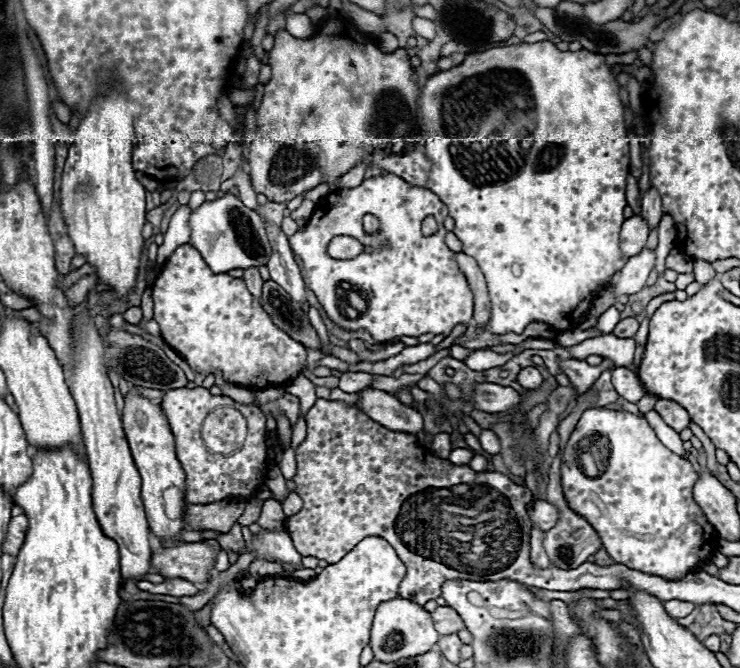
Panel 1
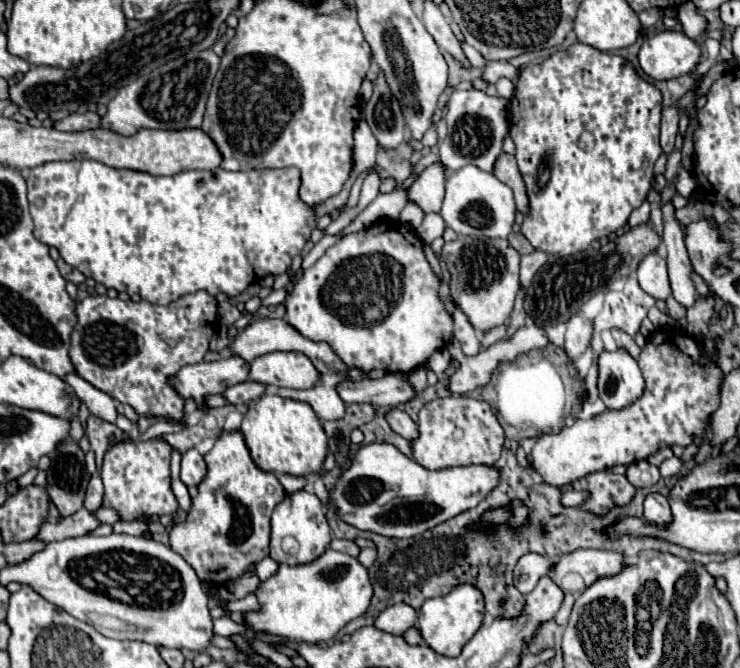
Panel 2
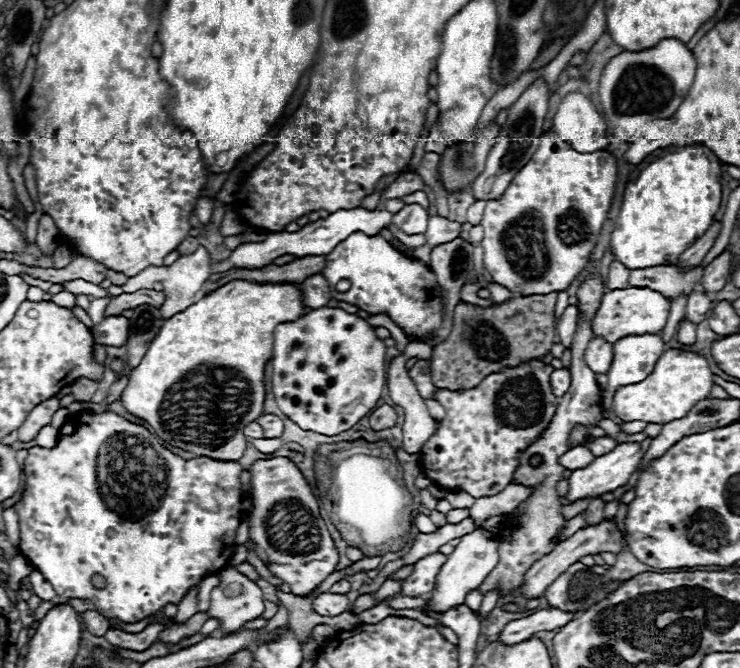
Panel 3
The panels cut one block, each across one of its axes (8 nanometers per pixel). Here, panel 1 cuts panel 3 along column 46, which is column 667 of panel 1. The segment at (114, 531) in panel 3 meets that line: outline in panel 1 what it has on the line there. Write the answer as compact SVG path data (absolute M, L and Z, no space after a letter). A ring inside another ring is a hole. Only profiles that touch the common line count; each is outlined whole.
M590 408L582 414L580 424L574 428L564 454L562 454L562 488L570 508L580 514L590 526L600 534L602 544L610 558L618 564L624 564L632 570L660 576L664 580L682 580L686 574L700 570L712 554L718 550L718 534L714 526L706 520L704 512L692 498L692 488L698 482L698 472L692 462L670 452L656 436L654 428L648 424L644 416L636 416L632 412L618 412L608 408ZM588 436L606 436L610 440L610 460L604 476L596 480L584 480L584 476L576 476L572 472L572 464L576 462L576 446L580 440Z

